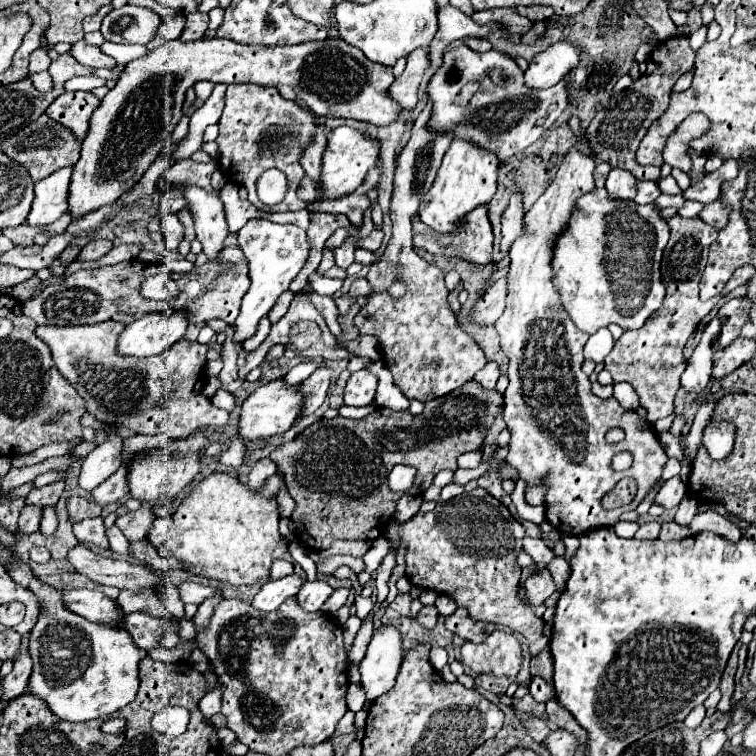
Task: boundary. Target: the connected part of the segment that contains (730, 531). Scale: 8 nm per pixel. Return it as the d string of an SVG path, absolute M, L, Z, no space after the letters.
M713 510L697 514L693 518L693 522L689 524L689 528L691 528L693 536L697 536L697 534L701 534L701 532L707 530L707 532L713 532L713 534L729 540L729 542L739 542L741 540L741 528L735 526L735 524L731 524L725 516L713 512Z

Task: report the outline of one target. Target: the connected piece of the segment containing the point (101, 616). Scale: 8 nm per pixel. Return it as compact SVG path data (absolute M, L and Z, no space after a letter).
M63 590L61 600L67 610L97 624L121 626L121 618L125 616L115 600L107 598L99 590Z

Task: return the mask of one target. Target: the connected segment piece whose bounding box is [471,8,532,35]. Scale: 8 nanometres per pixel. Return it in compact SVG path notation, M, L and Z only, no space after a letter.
M493 8L489 10L476 11L471 16L475 22L479 24L487 24L487 22L500 22L504 28L511 33L520 35L525 34L531 28L531 21L519 15L514 8Z

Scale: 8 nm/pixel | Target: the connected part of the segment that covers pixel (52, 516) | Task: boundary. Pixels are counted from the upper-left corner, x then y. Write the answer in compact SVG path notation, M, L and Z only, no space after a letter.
M45 508L45 510L43 510L43 518L41 518L41 528L39 528L39 532L41 532L43 536L51 536L51 534L57 532L57 514L55 514L53 508Z

